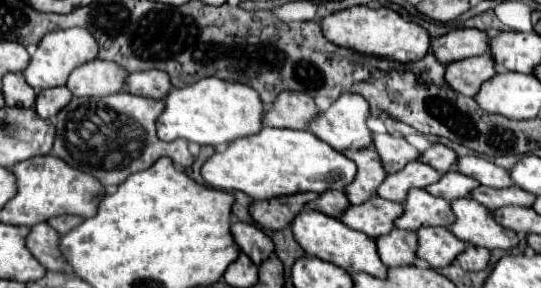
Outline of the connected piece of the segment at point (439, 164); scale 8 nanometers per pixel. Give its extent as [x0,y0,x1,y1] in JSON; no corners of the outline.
[422,143,458,173]

